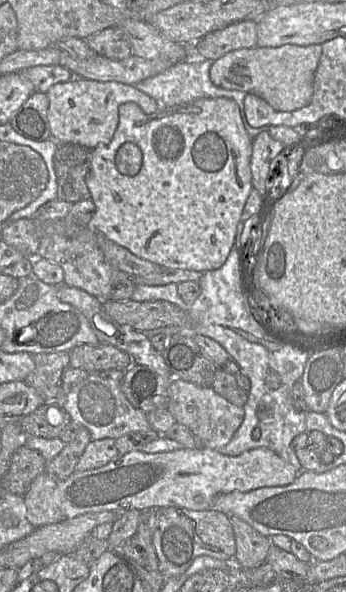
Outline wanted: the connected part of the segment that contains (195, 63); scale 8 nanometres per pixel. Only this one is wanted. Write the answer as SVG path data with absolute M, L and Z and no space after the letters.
M189 58L173 65L166 71L156 76L147 78L137 83L134 87L156 100L161 107L177 107L203 98L228 98L233 100L238 105L244 128L252 140L262 131L268 131L269 127L253 128L249 125L244 110L244 98L247 93L236 90L222 89L215 86L211 82L209 70L212 62L213 61L203 58Z

